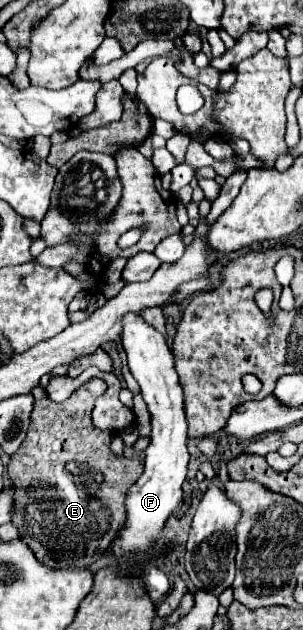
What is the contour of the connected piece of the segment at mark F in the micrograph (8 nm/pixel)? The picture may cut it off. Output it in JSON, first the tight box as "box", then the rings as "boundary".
{"box":[112,314,190,562],"boundary":[[[126,314],[122,318],[122,348],[128,358],[128,368],[142,388],[142,398],[152,416],[150,444],[144,450],[146,468],[140,480],[130,488],[126,498],[126,524],[116,540],[112,552],[118,562],[128,562],[138,556],[148,556],[152,542],[158,538],[166,518],[176,510],[182,500],[182,482],[186,478],[186,466],[190,460],[188,452],[188,422],[184,414],[184,392],[174,368],[174,356],[164,336],[144,322],[138,314]]]}

